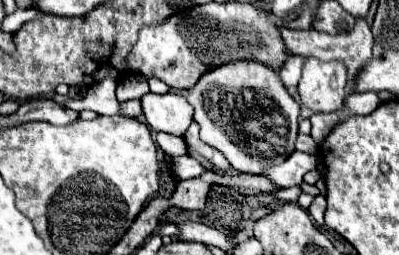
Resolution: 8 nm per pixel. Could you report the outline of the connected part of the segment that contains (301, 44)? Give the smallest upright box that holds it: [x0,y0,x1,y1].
[281,20,373,94]

